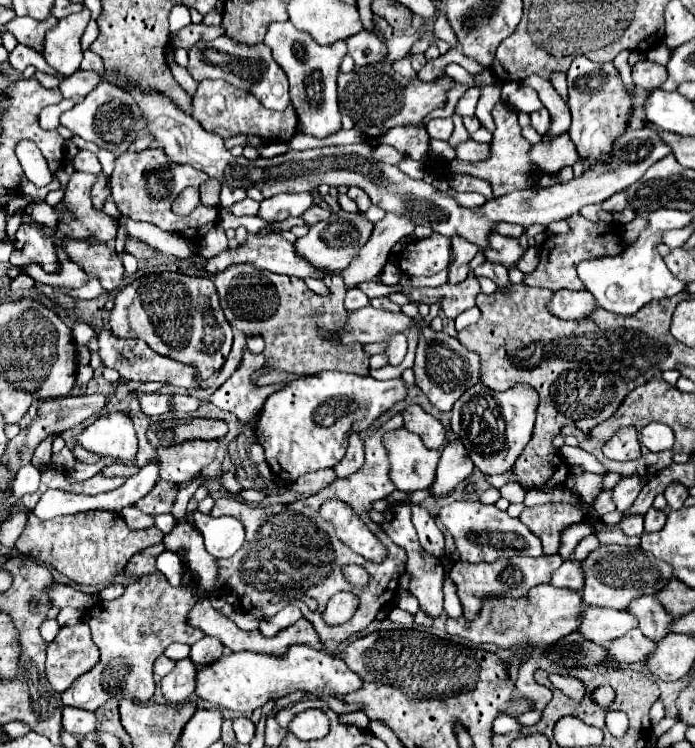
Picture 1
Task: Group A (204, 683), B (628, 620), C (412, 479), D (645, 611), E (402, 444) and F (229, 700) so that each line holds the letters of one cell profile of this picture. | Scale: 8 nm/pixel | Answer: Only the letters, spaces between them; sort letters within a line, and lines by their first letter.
A F
B
C E
D

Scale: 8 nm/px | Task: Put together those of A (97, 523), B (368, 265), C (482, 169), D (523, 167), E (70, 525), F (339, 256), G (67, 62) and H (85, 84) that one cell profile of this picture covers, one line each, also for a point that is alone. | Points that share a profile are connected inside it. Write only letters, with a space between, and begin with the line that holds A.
A E
B
C D
F
G
H

